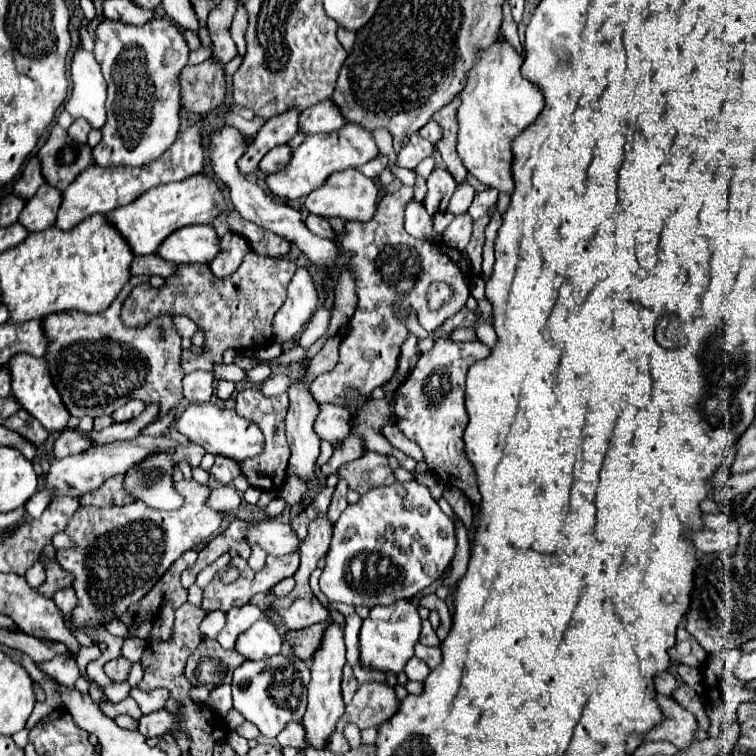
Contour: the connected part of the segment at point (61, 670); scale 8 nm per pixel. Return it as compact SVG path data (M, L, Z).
M66 653L66 655L56 655L52 661L38 665L42 671L46 671L50 677L54 677L60 685L74 689L76 679L80 677L80 669L76 665L74 655Z

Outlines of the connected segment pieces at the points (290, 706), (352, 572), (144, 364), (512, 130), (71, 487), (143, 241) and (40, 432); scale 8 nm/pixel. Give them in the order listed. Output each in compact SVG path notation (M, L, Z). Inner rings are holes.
M278 655L264 661L246 661L234 671L232 679L234 709L242 713L246 721L254 723L262 735L276 737L286 723L302 721L306 711L308 683L310 683L310 669L298 657Z
M396 481L388 487L376 487L362 495L356 505L348 505L340 519L334 523L332 541L326 553L326 565L320 575L320 591L332 603L346 603L354 607L364 605L368 609L376 605L388 605L396 599L414 597L444 573L444 569L450 565L454 557L454 549L454 525L442 513L442 509L424 485L416 481Z
M134 275L102 313L52 313L42 319L42 327L50 341L46 359L58 393L62 395L70 415L74 417L102 417L112 415L120 405L140 399L146 405L156 405L156 421L178 409L184 403L182 395L182 349L180 333L174 327L172 315L162 315L150 321L144 329L126 327L118 315L122 303L139 283L149 282L150 276ZM158 327L164 327L166 339L158 339Z
M500 37L488 49L480 49L476 65L466 73L466 85L458 93L458 155L468 173L478 181L506 193L512 193L514 187L510 173L510 141L544 109L540 87L532 85L532 81L524 79L520 73L522 61L522 55Z
M144 435L128 439L128 441L108 443L108 445L94 445L80 455L54 459L50 465L50 471L44 475L44 489L50 491L50 501L54 501L56 497L82 497L84 493L92 493L94 489L98 489L108 477L126 473L126 469L130 469L134 463L142 461L146 455L150 455L154 451L168 451L168 449L176 449L176 455L174 455L176 463L180 463L180 459L186 457L192 467L200 465L200 459L206 453L196 443L190 443L188 447L180 447L170 437L144 437Z
M198 173L180 183L168 183L150 189L148 193L144 193L144 197L138 197L130 205L114 209L110 213L110 221L114 223L116 229L120 229L120 233L130 243L136 255L148 255L156 253L160 243L176 229L186 225L214 223L214 219L220 217L224 211L226 211L226 195L222 187L212 177Z
M20 409L12 417L8 417L8 421L4 421L4 427L24 435L26 439L30 439L36 445L40 445L48 439L48 431L40 425L40 421L36 421L34 417L28 417L28 413L24 413L24 409Z

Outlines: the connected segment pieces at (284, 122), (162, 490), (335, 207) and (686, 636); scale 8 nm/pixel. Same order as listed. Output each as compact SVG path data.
M288 109L288 113L280 117L272 117L272 121L266 121L264 127L258 131L254 143L248 147L248 151L240 157L238 167L244 175L250 175L258 169L260 159L276 145L288 143L298 131L300 131L300 113L296 109Z
M156 453L156 457L146 457L144 463L136 465L136 469L130 469L124 475L124 485L128 485L128 493L132 493L134 501L144 501L148 507L154 509L178 509L180 503L184 503L184 497L176 493L174 487L174 469L176 463L172 463L172 453Z
M348 169L348 171L338 171L328 177L328 181L320 187L314 189L306 201L304 207L308 213L320 215L320 217L340 217L346 221L370 221L376 213L376 203L378 203L378 189L372 179L364 177L358 169Z
M684 625L678 627L678 633L676 633L676 647L670 651L672 659L678 661L678 663L684 663L684 665L702 665L708 657L708 653L696 643L696 639L684 629Z

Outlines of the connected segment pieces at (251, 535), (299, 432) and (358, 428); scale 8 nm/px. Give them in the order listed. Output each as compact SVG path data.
M268 515L250 521L246 541L250 545L262 547L268 555L288 555L300 547L300 541L290 525L282 521L282 517Z
M298 381L292 383L290 409L286 415L286 437L290 445L290 469L310 481L314 477L314 463L320 453L320 437L314 431L314 419L318 415L318 405L306 385Z
M364 399L358 409L358 415L354 417L352 429L364 437L364 449L378 451L382 455L392 455L398 460L400 468L410 472L416 471L416 461L392 447L382 435L382 427L392 419L392 415L394 415L392 401Z

